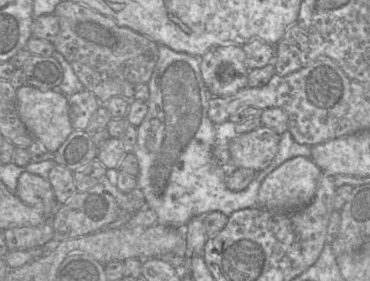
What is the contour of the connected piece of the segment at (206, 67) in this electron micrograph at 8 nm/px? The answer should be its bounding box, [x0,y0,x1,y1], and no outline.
[199,45,249,96]

